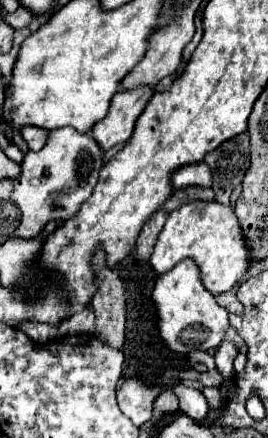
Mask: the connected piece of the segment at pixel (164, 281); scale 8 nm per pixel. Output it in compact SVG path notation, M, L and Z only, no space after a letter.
M184 258L172 270L164 272L154 286L154 302L158 308L158 334L164 344L176 354L190 354L194 350L212 350L222 342L230 322L228 310L222 308L214 294L200 282L200 270L192 258Z

